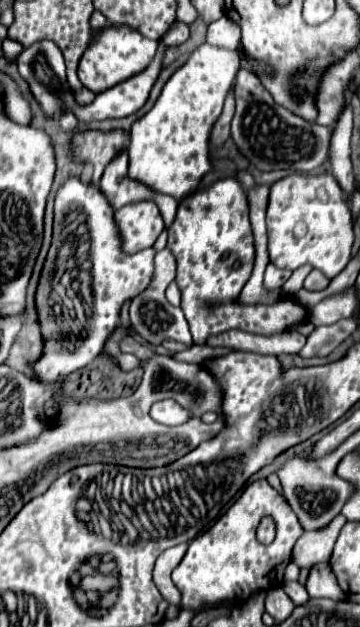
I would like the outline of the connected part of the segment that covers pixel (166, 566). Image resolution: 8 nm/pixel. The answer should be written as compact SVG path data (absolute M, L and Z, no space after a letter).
M188 543L179 544L175 548L169 548L165 550L159 558L157 558L157 564L155 564L155 570L153 570L153 582L157 584L157 588L161 590L161 594L173 604L177 606L177 602L181 600L181 594L177 590L177 586L173 584L171 580L171 572L175 566L179 566L179 562L183 560L185 552L187 552Z

